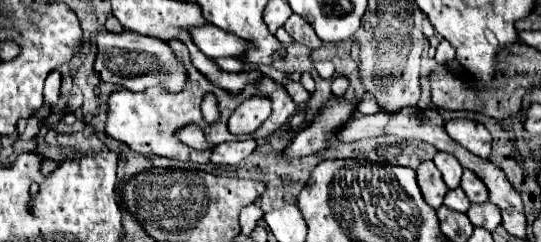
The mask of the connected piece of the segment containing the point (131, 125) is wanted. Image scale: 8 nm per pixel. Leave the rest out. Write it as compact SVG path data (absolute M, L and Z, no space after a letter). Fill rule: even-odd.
M172 40L170 48L186 68L188 82L186 82L184 90L178 92L178 94L170 94L166 88L156 86L156 88L146 88L142 92L130 92L126 88L112 92L110 98L108 98L108 118L106 118L104 132L106 132L106 136L110 136L110 138L114 138L118 142L124 142L134 152L144 154L144 156L156 154L156 156L164 156L164 158L172 158L172 160L180 160L180 162L206 164L208 158L210 158L210 152L194 152L194 150L186 148L184 144L178 144L178 138L174 136L174 132L182 124L198 124L198 126L204 128L204 134L206 134L208 142L212 142L212 144L222 144L224 140L234 140L234 134L228 132L228 118L230 118L230 110L238 108L242 98L224 94L224 90L220 90L214 84L210 84L202 74L198 74L198 76L190 74L188 48L182 42ZM208 92L216 96L218 110L220 110L220 118L214 124L208 124L200 114L200 102Z

